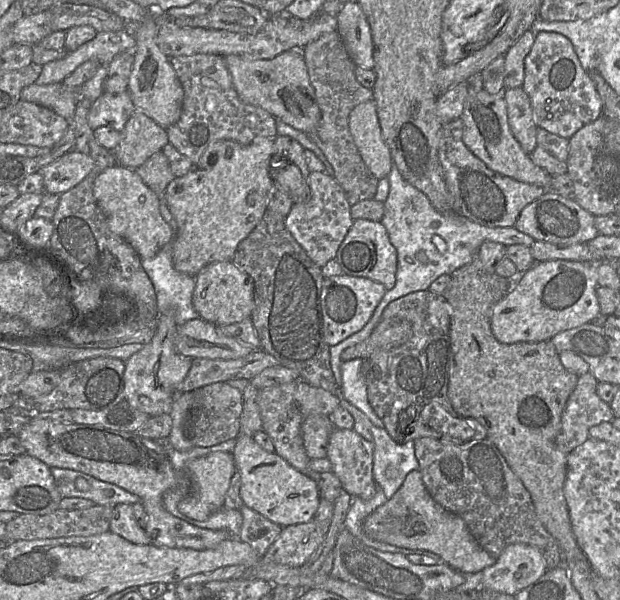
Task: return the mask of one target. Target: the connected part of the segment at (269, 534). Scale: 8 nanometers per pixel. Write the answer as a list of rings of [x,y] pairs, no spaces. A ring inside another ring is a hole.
[[[244,505],[239,511],[242,515],[242,525],[237,539],[248,544],[258,557],[262,557],[278,537],[282,527]]]

